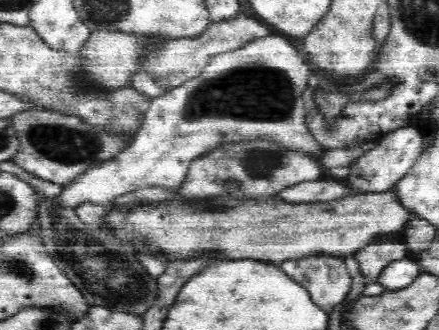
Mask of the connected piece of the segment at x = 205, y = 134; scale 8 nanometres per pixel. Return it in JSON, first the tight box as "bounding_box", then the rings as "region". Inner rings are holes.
{"bounding_box":[56,36,321,209],"region":[[[281,36],[251,40],[237,51],[213,56],[199,76],[154,97],[133,143],[115,160],[93,166],[75,184],[63,186],[61,194],[56,196],[58,206],[75,209],[83,202],[108,206],[113,197],[145,185],[177,189],[195,158],[231,141],[267,139],[286,150],[319,154],[321,143],[307,128],[302,97],[310,74],[309,60],[297,52],[291,40]],[[269,118],[279,118],[279,122],[259,122]]]}

